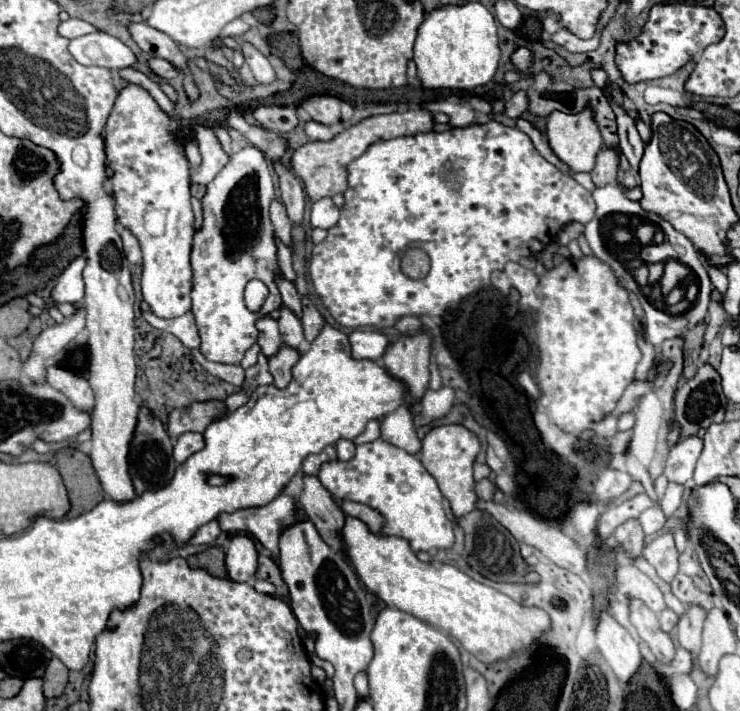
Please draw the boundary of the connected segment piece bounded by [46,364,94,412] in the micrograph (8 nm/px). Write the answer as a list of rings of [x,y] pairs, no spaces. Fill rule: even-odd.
[[[52,364],[52,366],[46,370],[46,374],[48,374],[46,382],[48,382],[52,388],[64,392],[64,394],[76,404],[76,408],[86,410],[86,412],[92,412],[94,394],[92,394],[92,388],[90,388],[88,380],[82,378],[80,372],[66,370],[64,366]]]

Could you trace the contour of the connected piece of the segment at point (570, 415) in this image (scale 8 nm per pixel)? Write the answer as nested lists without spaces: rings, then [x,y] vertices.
[[[584,256],[548,270],[540,278],[536,294],[542,300],[536,318],[540,350],[536,378],[542,394],[550,398],[548,418],[566,430],[602,420],[614,410],[640,360],[628,292],[618,286],[618,278],[604,262],[596,256]]]

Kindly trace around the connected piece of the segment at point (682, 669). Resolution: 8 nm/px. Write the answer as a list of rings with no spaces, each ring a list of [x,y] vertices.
[[[678,648],[674,660],[672,660],[672,666],[676,668],[674,672],[678,674],[690,674],[690,668],[692,668],[692,654],[686,650],[686,648]]]

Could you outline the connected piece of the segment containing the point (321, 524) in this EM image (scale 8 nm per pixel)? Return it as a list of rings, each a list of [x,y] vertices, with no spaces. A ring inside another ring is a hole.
[[[304,474],[302,480],[304,480],[304,490],[298,496],[298,504],[316,526],[322,540],[346,558],[346,554],[342,552],[342,544],[338,540],[338,530],[344,526],[344,512],[316,476]]]

